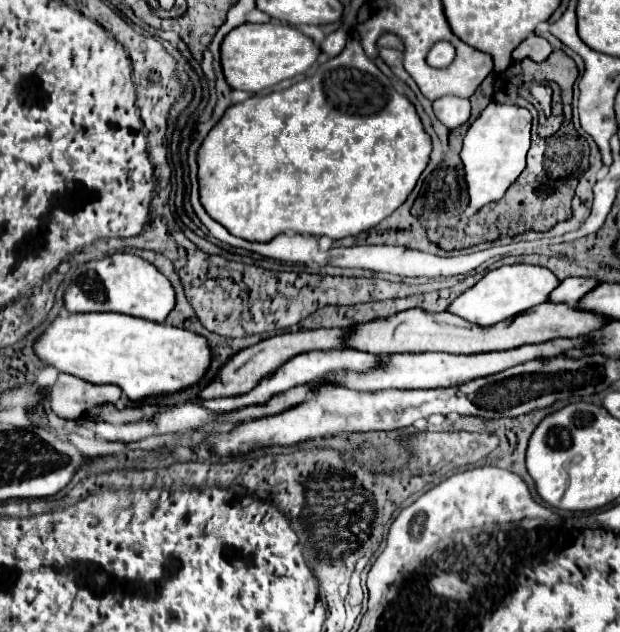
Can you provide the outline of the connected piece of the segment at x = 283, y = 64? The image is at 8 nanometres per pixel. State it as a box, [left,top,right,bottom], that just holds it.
[220,23,320,93]

